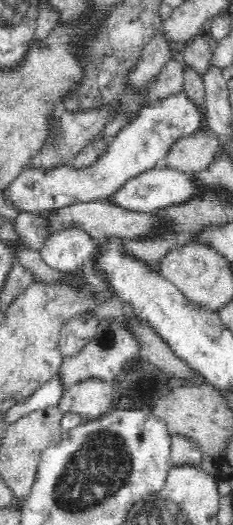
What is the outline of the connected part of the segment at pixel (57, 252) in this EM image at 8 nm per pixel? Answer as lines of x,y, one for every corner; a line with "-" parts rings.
68,225
53,232
40,254
50,268
66,273
86,263
96,252
97,246
98,241
86,229

